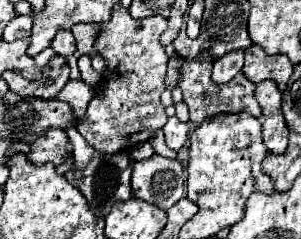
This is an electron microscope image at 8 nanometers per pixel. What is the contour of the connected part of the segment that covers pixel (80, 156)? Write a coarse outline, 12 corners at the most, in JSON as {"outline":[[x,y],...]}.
{"outline":[[67,128],[72,158],[77,170],[83,170],[91,162],[95,148],[75,130]]}

